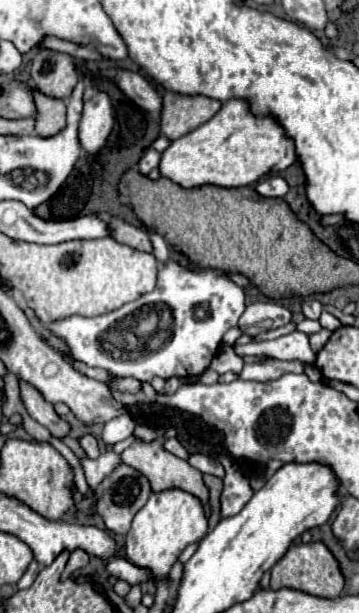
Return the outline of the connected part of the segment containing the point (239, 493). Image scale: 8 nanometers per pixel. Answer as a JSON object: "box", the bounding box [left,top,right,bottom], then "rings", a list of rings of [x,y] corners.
{"box":[216,454,253,517],"rings":[[[220,454],[216,459],[225,467],[225,479],[223,479],[225,485],[221,493],[221,517],[233,517],[251,499],[253,491],[249,487],[247,477],[241,473],[241,469],[235,467],[235,463],[231,463],[231,457]]]}

